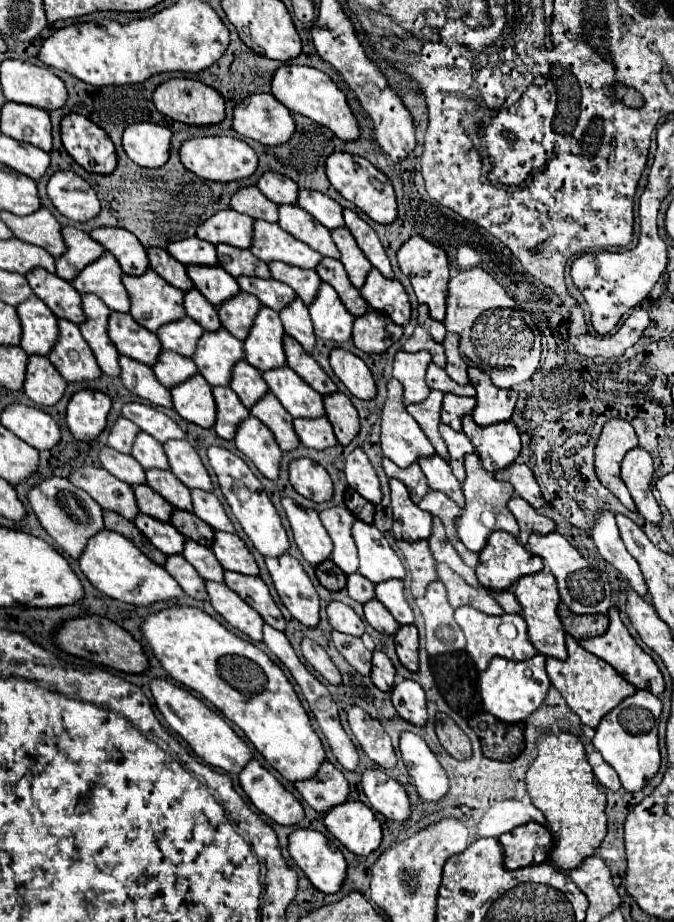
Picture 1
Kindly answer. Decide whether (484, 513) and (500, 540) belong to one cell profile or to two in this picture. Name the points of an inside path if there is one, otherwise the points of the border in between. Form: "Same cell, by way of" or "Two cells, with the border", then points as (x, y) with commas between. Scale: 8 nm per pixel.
Two cells, with the border (479, 554), (493, 531), (507, 531), (507, 533), (511, 533), (511, 535), (518, 538)

